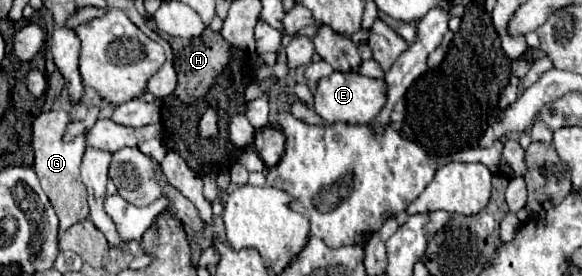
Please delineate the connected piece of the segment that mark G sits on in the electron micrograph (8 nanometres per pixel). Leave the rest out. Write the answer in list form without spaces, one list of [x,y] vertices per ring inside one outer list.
[[[48,111],[36,117],[34,133],[32,133],[32,147],[34,147],[34,171],[42,183],[44,193],[48,195],[58,219],[60,219],[60,233],[72,227],[78,221],[88,217],[88,203],[84,183],[80,179],[80,163],[86,149],[84,135],[74,139],[72,143],[62,141],[64,129],[70,123],[70,117],[64,111]]]

